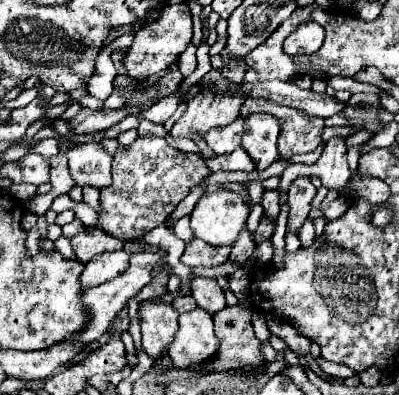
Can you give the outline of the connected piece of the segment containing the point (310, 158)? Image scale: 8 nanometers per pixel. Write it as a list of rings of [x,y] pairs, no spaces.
[[[321,143],[314,152],[311,153],[306,153],[306,154],[299,154],[299,155],[294,155],[291,158],[285,158],[282,156],[279,156],[278,159],[282,160],[288,160],[290,162],[299,162],[307,165],[314,164],[321,156],[322,151],[323,151],[324,144]]]

